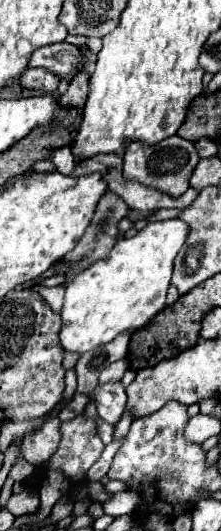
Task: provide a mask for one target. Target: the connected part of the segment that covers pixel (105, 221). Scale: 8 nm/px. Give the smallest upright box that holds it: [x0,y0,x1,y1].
[59,191,129,287]

